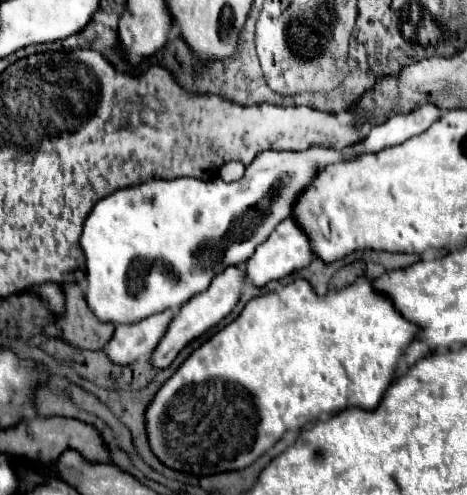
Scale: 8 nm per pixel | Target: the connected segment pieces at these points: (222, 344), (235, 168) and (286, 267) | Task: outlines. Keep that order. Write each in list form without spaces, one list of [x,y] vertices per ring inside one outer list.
[[[361,277],[353,285],[343,287],[337,293],[327,293],[325,297],[315,295],[311,285],[305,279],[295,279],[289,285],[285,285],[279,293],[267,293],[267,295],[261,295],[257,299],[251,299],[233,323],[229,323],[225,329],[217,331],[211,339],[207,339],[201,347],[197,347],[187,357],[187,361],[183,361],[183,365],[163,383],[163,387],[155,393],[153,401],[145,409],[145,433],[147,433],[149,447],[151,447],[153,455],[165,467],[169,467],[173,471],[191,473],[191,475],[197,475],[197,477],[245,469],[257,457],[261,457],[267,449],[271,449],[287,431],[299,429],[301,425],[317,419],[323,413],[335,413],[335,411],[347,409],[349,405],[359,407],[359,409],[375,409],[379,405],[385,389],[393,381],[395,365],[403,355],[403,347],[409,345],[415,339],[415,335],[417,335],[417,327],[409,325],[397,313],[397,309],[393,309],[393,303],[373,289],[373,281],[369,277]]]
[[[229,161],[219,169],[217,177],[223,179],[225,183],[233,183],[233,181],[239,181],[243,177],[243,173],[245,173],[245,165],[241,165],[239,161]]]
[[[289,217],[277,225],[277,229],[267,237],[265,243],[261,243],[255,253],[245,261],[245,281],[253,283],[255,287],[265,287],[269,281],[283,279],[285,275],[303,269],[311,261],[311,245],[309,239],[305,237],[303,229],[295,225],[295,221]]]

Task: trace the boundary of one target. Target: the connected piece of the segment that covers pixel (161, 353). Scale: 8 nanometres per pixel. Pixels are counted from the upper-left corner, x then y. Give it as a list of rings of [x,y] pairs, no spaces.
[[[239,267],[233,269],[225,269],[225,273],[219,273],[217,277],[213,277],[209,289],[205,293],[199,293],[197,297],[187,301],[187,307],[183,305],[177,315],[173,317],[171,325],[167,327],[165,335],[161,337],[159,345],[155,347],[149,363],[153,369],[165,369],[171,365],[171,361],[177,357],[177,353],[193,339],[197,339],[199,335],[203,335],[205,331],[209,331],[213,325],[217,325],[223,317],[227,317],[231,313],[231,309],[235,307],[235,303],[239,301],[239,293],[243,287],[243,273]]]

